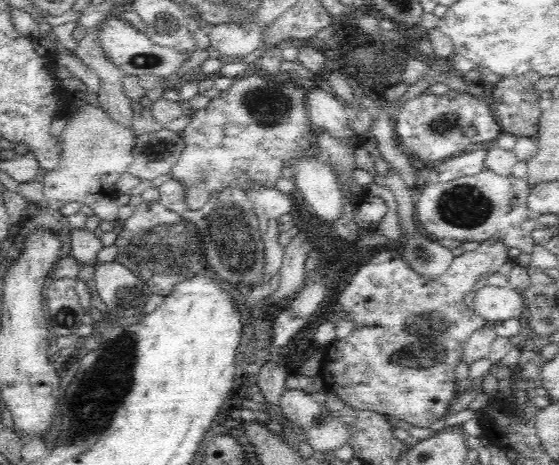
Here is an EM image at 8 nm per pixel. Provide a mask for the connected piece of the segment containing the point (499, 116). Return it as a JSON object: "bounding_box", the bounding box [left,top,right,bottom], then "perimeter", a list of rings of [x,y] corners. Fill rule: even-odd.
{"bounding_box":[491,72,543,137],"perimeter":[[[530,72],[522,77],[506,78],[494,86],[491,106],[494,120],[499,124],[502,133],[514,134],[515,137],[535,136],[538,132],[538,122],[542,116],[543,102],[536,90],[536,83],[541,79],[538,74]]]}

